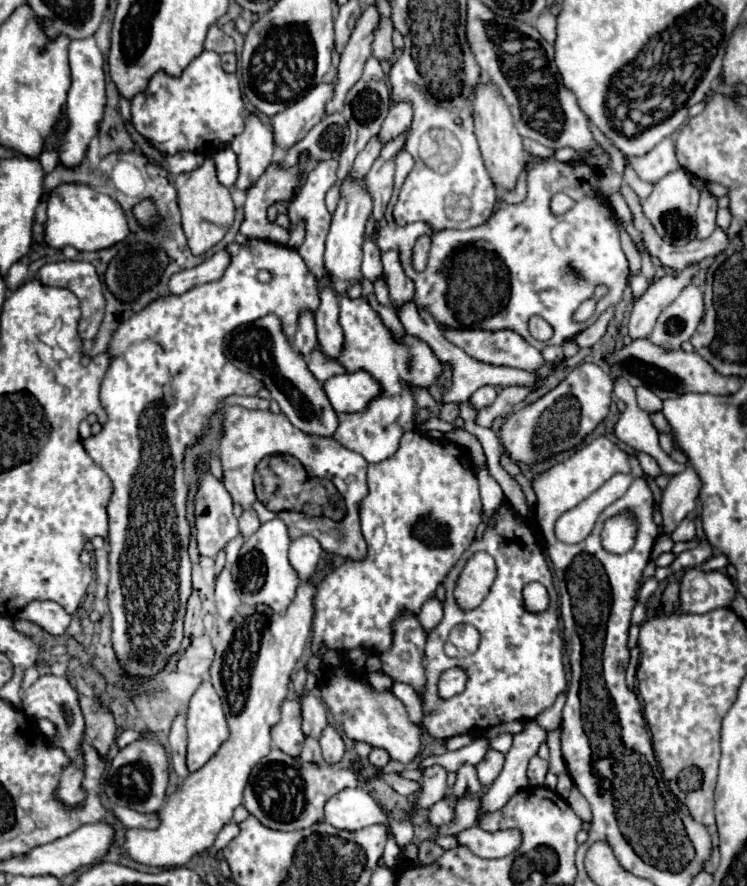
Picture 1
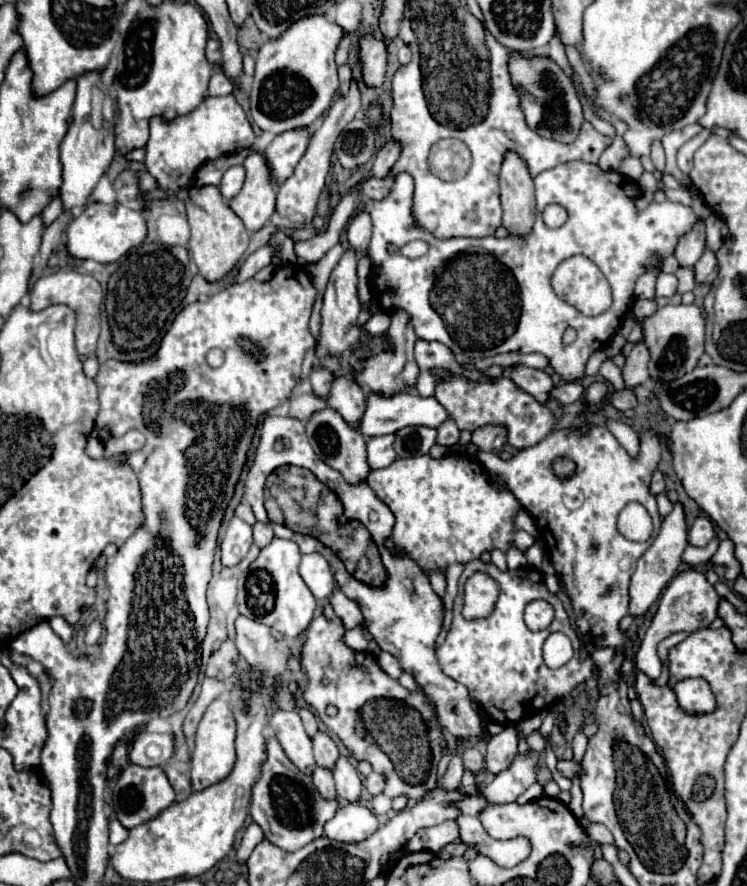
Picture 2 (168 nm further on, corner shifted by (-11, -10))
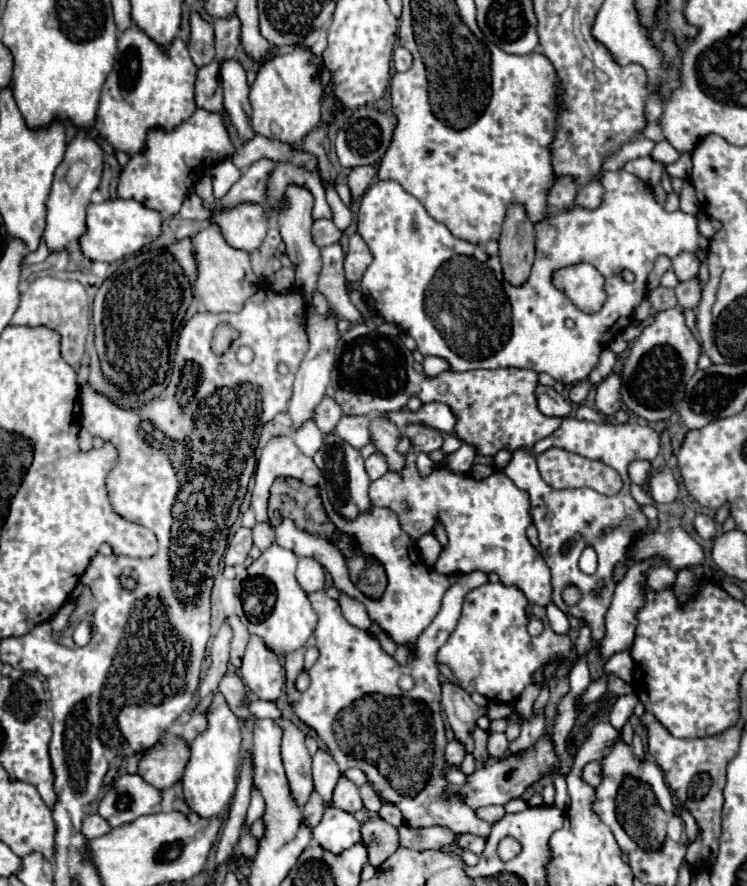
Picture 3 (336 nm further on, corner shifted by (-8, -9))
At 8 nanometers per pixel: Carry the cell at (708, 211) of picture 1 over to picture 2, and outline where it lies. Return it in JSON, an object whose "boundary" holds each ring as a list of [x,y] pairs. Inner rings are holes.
{"boundary":[[[705,248],[703,256],[699,258],[699,262],[695,264],[695,278],[697,282],[713,282],[717,278],[717,272],[719,272],[719,264],[717,264],[717,258],[715,258],[715,252]]]}

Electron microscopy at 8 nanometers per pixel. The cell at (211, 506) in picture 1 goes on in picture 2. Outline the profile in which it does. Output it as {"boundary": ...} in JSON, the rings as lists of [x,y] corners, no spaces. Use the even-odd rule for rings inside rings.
{"boundary":[[[233,516],[229,526],[227,526],[225,538],[219,546],[221,548],[221,564],[223,566],[239,564],[247,556],[247,550],[249,550],[251,542],[253,542],[251,526],[247,522],[243,522],[241,518]]]}

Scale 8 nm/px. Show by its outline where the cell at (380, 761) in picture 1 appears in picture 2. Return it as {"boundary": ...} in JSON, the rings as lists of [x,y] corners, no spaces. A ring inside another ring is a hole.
{"boundary":[[[371,772],[371,774],[365,778],[365,786],[367,786],[367,790],[369,790],[369,794],[371,794],[371,796],[377,796],[377,794],[381,794],[381,792],[383,792],[385,778],[383,778],[381,774]]]}

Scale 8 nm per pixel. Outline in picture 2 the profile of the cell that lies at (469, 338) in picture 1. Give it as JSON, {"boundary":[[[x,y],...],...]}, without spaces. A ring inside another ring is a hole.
{"boundary":[[[515,364],[515,366],[505,366],[503,368],[503,376],[511,378],[519,388],[523,388],[531,396],[535,396],[535,400],[539,400],[541,404],[545,404],[549,400],[549,392],[553,388],[553,380],[551,380],[551,376],[545,370],[537,370],[537,368],[529,368],[529,366],[523,366],[523,364]]]}

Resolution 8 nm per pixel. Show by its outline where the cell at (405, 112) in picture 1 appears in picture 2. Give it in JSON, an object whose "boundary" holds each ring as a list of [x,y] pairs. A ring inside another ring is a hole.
{"boundary":[[[389,140],[389,142],[377,152],[377,158],[375,158],[375,164],[373,164],[371,174],[377,176],[377,178],[385,176],[397,160],[399,160],[399,142]]]}

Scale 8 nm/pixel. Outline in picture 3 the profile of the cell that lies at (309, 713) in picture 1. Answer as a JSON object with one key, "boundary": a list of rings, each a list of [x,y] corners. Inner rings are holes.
{"boundary":[[[320,749],[312,759],[312,771],[314,771],[314,789],[320,793],[326,807],[332,803],[332,791],[342,777],[336,761],[330,757],[328,751]]]}

